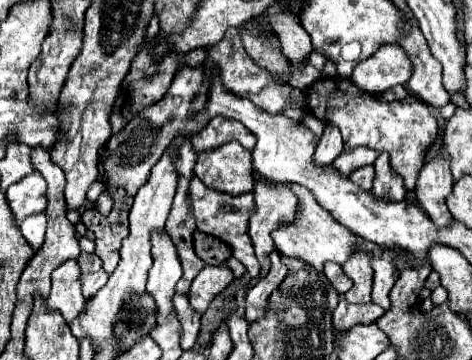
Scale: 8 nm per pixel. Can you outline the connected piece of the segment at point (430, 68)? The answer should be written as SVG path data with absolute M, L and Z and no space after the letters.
M411 19L411 33L407 33L407 37L399 41L399 45L403 45L413 63L413 75L407 82L407 89L431 107L447 105L451 99L441 83L443 77L441 63L427 49L427 41L423 33L419 33L415 19Z

